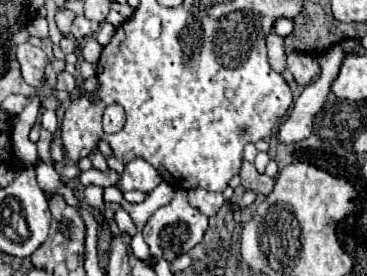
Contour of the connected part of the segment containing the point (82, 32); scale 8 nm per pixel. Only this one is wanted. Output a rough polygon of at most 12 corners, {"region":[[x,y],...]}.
{"region":[[77,16],[71,34],[77,40],[95,36],[99,30],[97,22]]}

